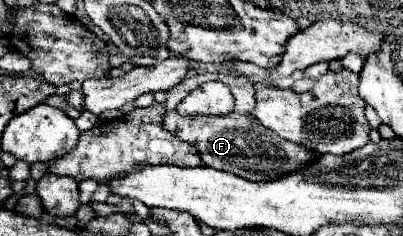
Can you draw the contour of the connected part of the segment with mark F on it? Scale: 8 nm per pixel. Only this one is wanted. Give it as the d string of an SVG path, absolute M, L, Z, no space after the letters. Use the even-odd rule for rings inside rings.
M188 73L184 83L178 83L172 87L172 91L166 91L166 123L164 129L172 131L178 135L182 141L188 141L198 147L200 157L206 167L220 169L234 173L238 177L250 179L250 181L272 181L276 177L282 177L286 173L292 173L300 169L304 163L312 161L316 157L314 151L308 151L302 145L290 143L286 139L280 139L276 133L268 131L262 127L250 111L256 105L256 85L248 81L244 75L234 75L234 73ZM206 81L222 81L230 87L234 99L236 99L236 109L228 115L194 115L194 117L182 117L176 111L176 105L188 95L188 91L200 87Z

